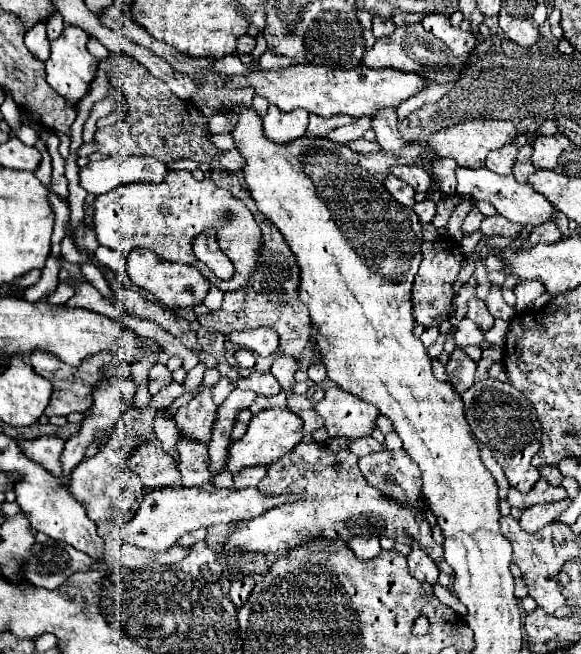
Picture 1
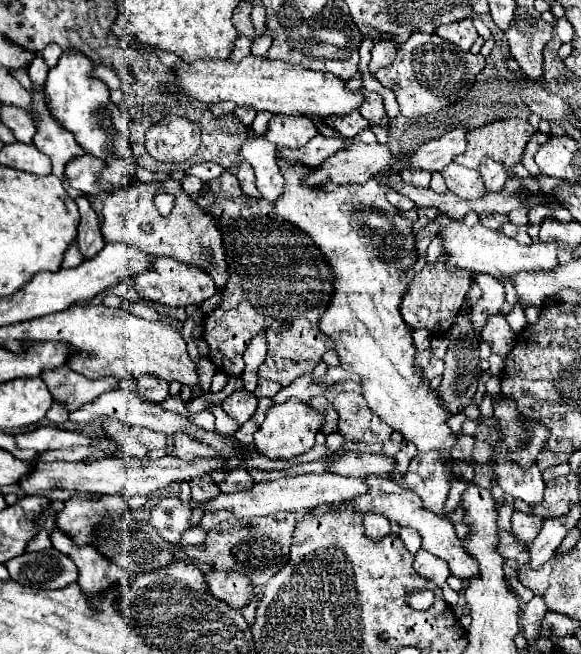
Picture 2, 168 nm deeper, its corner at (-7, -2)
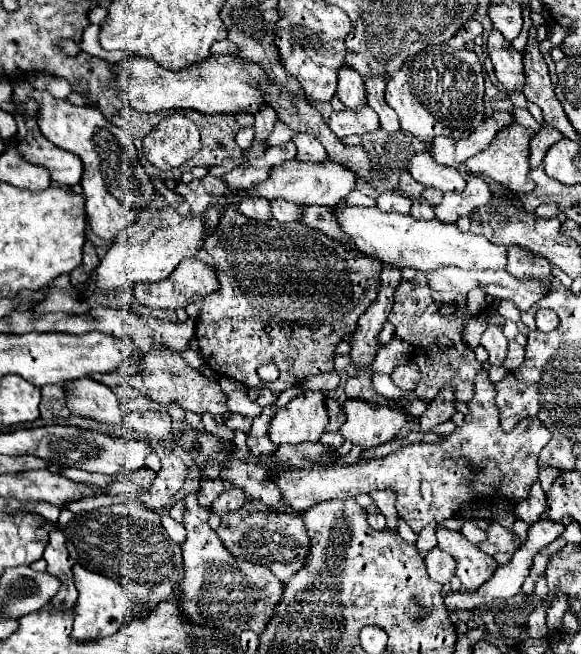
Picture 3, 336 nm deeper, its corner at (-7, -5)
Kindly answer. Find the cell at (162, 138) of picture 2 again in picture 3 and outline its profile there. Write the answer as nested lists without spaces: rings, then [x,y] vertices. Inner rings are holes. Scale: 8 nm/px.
[[[182,115],[162,119],[154,131],[144,137],[144,157],[160,171],[170,171],[184,165],[198,151],[200,131]]]

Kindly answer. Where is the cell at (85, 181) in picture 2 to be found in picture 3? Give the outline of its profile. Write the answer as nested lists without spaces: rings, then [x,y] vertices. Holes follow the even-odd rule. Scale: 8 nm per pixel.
[[[24,117],[28,125],[28,143],[16,143],[16,149],[36,165],[42,165],[50,171],[50,177],[60,183],[62,187],[72,187],[80,185],[82,177],[82,161],[74,153],[68,153],[64,149],[58,149],[52,145],[46,137],[40,135],[36,117]]]

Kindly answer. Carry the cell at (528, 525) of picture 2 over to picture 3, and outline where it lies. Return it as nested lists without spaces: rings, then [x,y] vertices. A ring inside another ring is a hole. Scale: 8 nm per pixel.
[[[492,523],[486,533],[488,533],[488,539],[478,547],[488,555],[496,555],[496,553],[514,555],[514,551],[522,545],[522,539],[514,533],[514,529],[506,529],[500,523]]]

